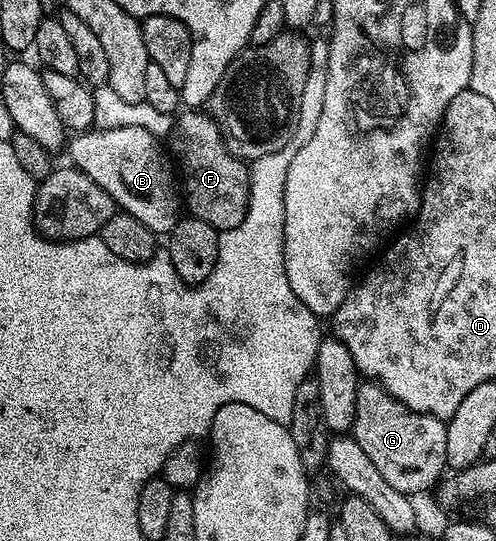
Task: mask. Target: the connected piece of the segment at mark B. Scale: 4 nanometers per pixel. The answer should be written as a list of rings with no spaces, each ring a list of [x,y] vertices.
[[[91,128],[69,139],[68,151],[75,167],[83,170],[108,196],[123,214],[136,216],[144,228],[156,236],[169,235],[180,217],[180,190],[171,159],[159,139],[144,128]]]

